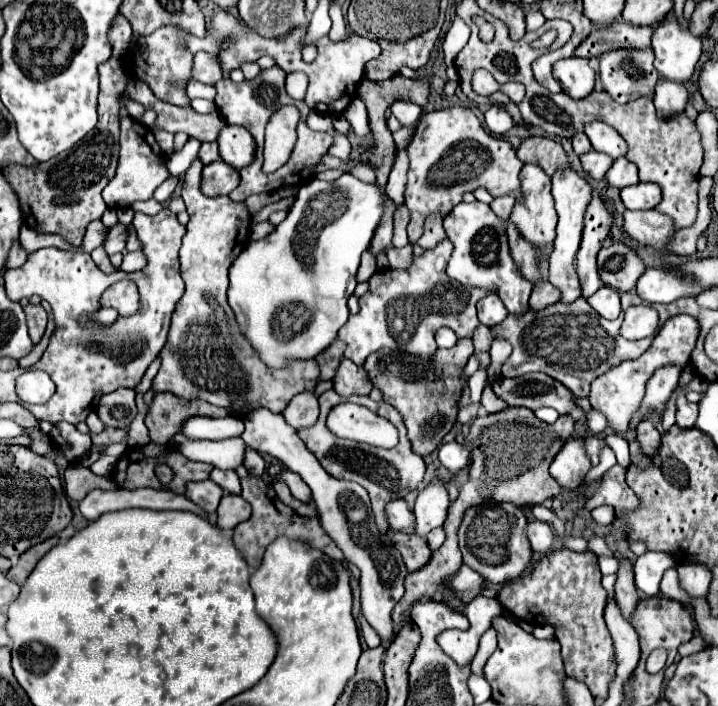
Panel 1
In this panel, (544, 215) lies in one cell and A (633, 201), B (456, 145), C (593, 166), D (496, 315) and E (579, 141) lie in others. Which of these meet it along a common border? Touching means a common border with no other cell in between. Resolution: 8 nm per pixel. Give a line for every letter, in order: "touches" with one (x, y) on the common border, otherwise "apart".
A: apart
B: touches (519, 182)
C: apart
D: apart
E: apart

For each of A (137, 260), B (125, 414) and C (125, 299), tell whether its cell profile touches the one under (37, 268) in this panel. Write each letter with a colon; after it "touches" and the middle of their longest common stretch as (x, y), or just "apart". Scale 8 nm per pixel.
A: touches (140, 268)
B: touches (110, 392)
C: touches (137, 290)

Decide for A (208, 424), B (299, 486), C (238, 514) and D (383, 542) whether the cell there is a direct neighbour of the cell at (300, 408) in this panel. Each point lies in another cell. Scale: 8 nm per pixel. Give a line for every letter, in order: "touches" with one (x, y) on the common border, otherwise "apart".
A: apart
B: apart
C: apart
D: touches (287, 422)

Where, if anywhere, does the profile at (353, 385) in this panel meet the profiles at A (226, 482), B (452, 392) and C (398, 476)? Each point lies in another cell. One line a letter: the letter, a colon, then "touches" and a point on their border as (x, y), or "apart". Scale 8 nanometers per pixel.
A: apart
B: touches (368, 375)
C: touches (348, 395)

